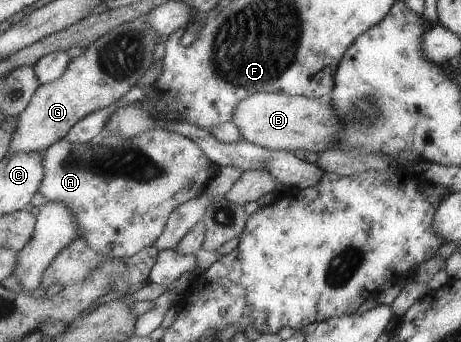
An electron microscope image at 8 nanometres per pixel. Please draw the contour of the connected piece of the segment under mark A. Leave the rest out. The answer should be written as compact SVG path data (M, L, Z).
M158 126L157 128L146 130L142 135L136 137L124 137L106 132L99 139L86 143L72 143L66 137L62 141L55 143L51 148L48 148L43 155L42 162L45 176L39 193L44 196L45 201L60 202L67 205L67 208L74 214L79 237L93 250L110 259L126 259L135 256L144 248L152 247L165 232L169 217L174 213L174 210L177 210L178 206L200 197L205 192L210 179L215 175L217 170L215 164L210 161L204 150L192 138L188 138L188 136L178 132L170 131L166 126Z

